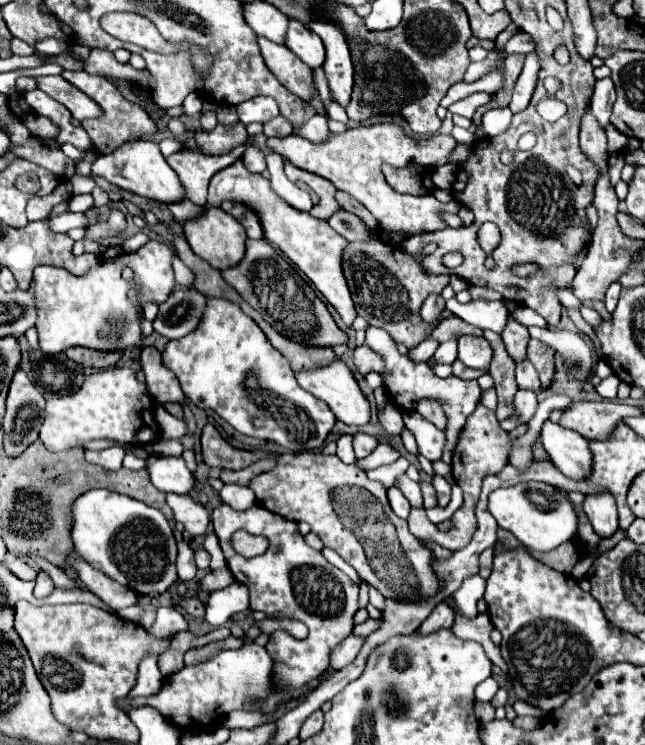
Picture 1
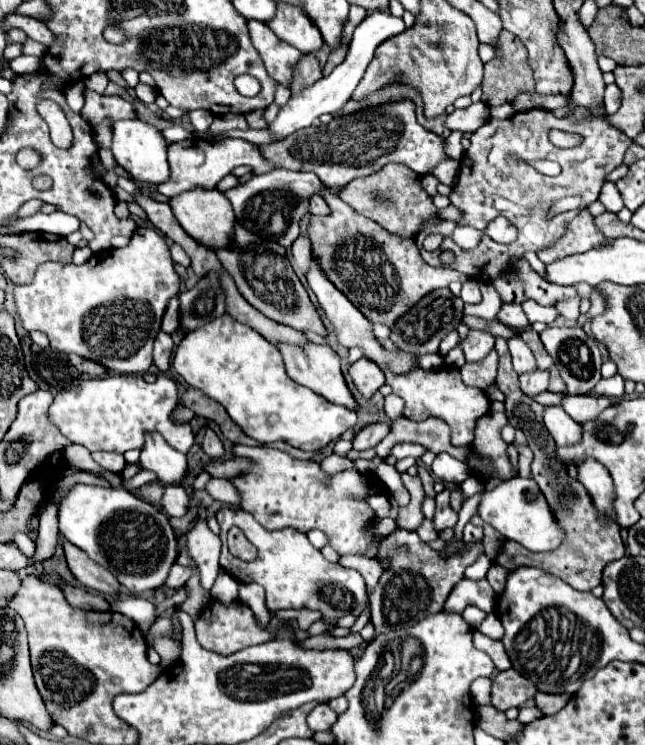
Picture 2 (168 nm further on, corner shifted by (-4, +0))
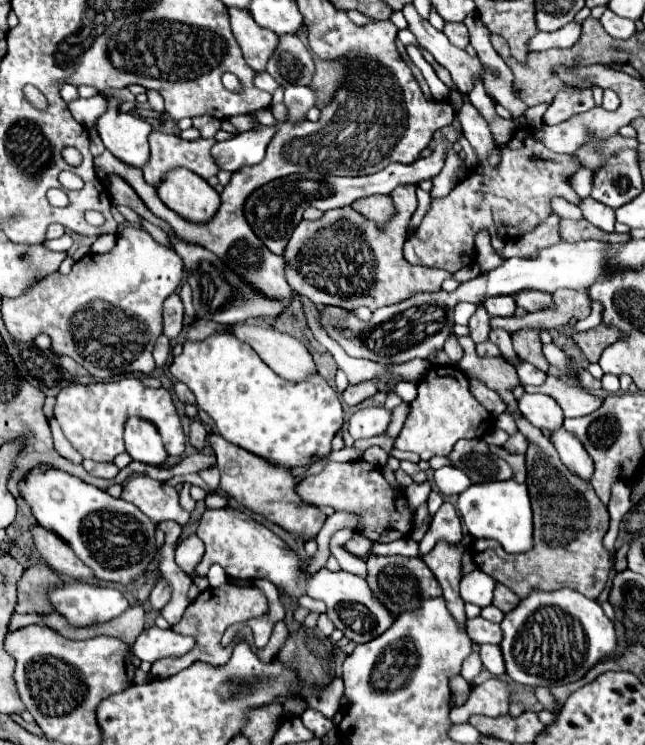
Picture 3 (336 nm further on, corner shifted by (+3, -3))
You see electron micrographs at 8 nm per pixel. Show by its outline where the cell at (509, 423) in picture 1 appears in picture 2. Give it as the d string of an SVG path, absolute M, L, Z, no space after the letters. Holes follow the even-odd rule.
M534 370L534 372L520 374L520 388L528 396L540 394L548 388L548 378L550 378L548 370Z

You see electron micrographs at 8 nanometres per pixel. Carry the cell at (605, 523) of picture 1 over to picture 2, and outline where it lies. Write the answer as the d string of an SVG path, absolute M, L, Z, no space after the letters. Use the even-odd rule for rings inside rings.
M586 458L584 462L578 464L578 480L586 486L586 490L592 494L592 502L596 510L600 510L600 516L610 516L612 520L614 510L612 510L612 478L610 472L594 458Z

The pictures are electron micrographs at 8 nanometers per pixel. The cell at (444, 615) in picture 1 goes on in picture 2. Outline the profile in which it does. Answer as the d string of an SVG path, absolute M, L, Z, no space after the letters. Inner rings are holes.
M462 578L452 594L448 596L448 602L444 604L446 610L456 610L456 612L462 612L466 606L478 606L482 608L484 612L492 612L494 610L494 604L496 604L496 592L492 590L492 586L488 584L486 578L480 578L480 580L470 580L470 578Z

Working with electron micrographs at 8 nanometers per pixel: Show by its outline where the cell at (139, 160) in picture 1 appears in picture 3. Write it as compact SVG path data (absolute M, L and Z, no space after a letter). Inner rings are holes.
M109 101L107 111L97 119L97 131L101 131L101 141L119 161L139 169L149 161L147 137L153 127L131 113L121 113L119 101Z

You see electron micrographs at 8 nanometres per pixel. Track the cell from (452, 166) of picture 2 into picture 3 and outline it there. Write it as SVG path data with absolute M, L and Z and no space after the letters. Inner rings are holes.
M451 125L443 127L441 131L435 133L435 149L433 149L431 157L417 159L413 165L391 163L383 171L379 171L375 175L367 175L367 177L329 177L329 175L321 175L321 173L295 173L295 175L289 175L285 179L269 181L269 183L261 185L261 189L255 189L247 197L245 209L243 209L245 219L251 225L253 233L275 255L283 255L285 245L287 245L293 229L299 225L301 215L307 207L315 207L319 211L329 211L329 209L351 205L359 197L369 197L373 193L385 195L385 193L391 193L399 185L421 183L425 179L433 179L435 175L441 173L443 163L445 163L445 143L443 143L443 139L447 139L449 143L455 143L459 139L459 135L461 135L461 131L455 131Z

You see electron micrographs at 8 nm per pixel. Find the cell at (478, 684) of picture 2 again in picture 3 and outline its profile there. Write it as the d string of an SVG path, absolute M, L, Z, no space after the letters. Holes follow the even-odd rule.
M473 643L473 653L465 659L465 663L463 663L463 669L461 669L461 677L467 681L467 683L473 683L473 679L479 675L479 671L481 671L481 661L479 661L479 645L477 643Z

